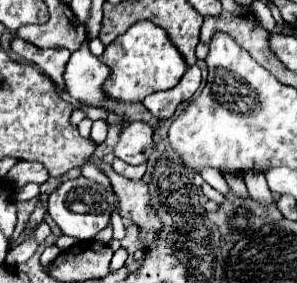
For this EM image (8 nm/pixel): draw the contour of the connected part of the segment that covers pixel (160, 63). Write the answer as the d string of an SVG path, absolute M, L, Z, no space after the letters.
M138 21L124 35L116 37L106 47L100 61L110 69L102 91L110 99L122 103L142 103L144 97L150 93L172 89L186 73L186 65L182 63L182 55L178 55L178 49L170 43L168 35L150 21Z

